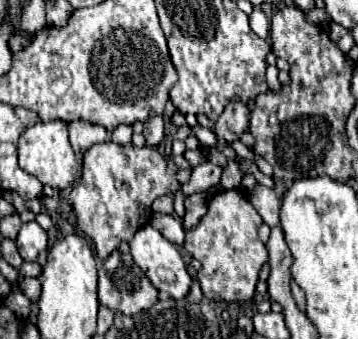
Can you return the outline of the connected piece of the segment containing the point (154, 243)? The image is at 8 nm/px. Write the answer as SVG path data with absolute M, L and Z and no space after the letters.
M143 226L137 230L137 234L133 236L133 240L129 242L131 244L131 254L133 254L133 260L135 264L145 272L145 276L151 280L151 284L159 290L159 292L165 292L169 298L173 300L181 300L187 296L189 288L191 288L191 276L187 272L187 266L185 266L185 260L181 256L181 252L177 250L175 244L171 244L169 240L165 240L161 236L161 232L157 232L153 226Z

